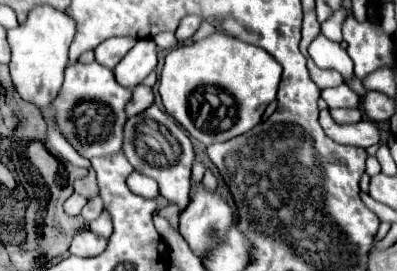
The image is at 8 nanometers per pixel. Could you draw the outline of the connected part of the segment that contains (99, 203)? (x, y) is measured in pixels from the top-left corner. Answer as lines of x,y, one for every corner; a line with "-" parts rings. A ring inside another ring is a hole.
97,196
88,201
88,203
83,207
80,215
86,222
91,223
100,216
103,209
103,201
99,196

